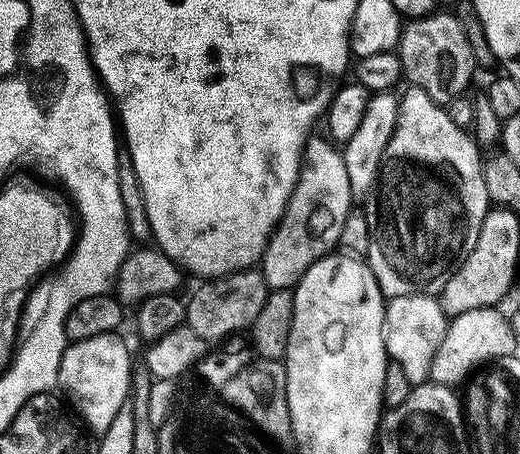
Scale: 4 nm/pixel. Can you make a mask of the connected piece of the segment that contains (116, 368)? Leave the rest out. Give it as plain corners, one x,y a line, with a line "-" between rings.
111,333
100,337
88,337
71,342
60,361
58,382
61,390
66,390
65,398
70,398
69,406
82,411
82,419
95,433
101,433
112,425
120,405
124,405
132,395
132,371
130,375
130,351

